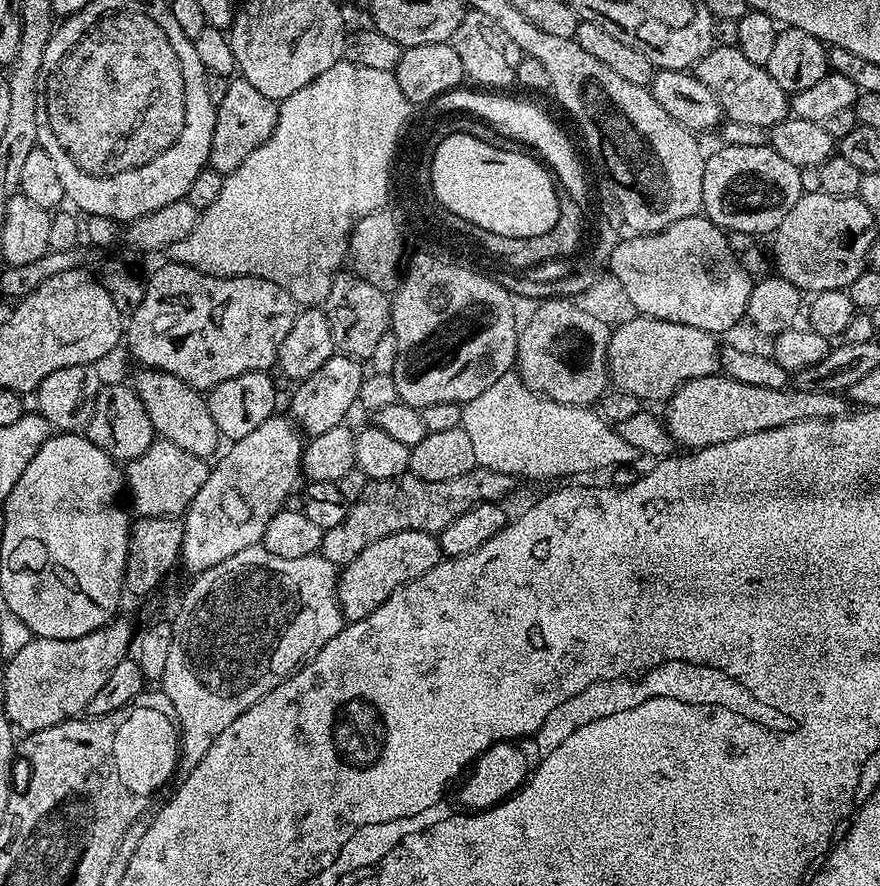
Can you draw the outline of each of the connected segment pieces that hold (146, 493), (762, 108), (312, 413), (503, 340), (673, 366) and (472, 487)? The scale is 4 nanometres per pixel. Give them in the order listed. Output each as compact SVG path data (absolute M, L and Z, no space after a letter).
M153 439L146 454L138 454L138 458L127 461L122 472L122 480L126 492L132 495L131 507L136 507L135 515L142 516L175 516L188 511L194 502L194 494L202 490L202 482L206 482L210 464L205 457L195 456L182 446L174 446L174 442Z
M714 46L694 66L694 74L714 98L718 98L721 113L728 120L743 122L749 126L771 129L778 122L789 119L790 96L770 78L767 67L750 62L738 47L721 48Z
M334 354L326 362L322 362L319 370L314 370L310 378L299 381L292 392L292 412L290 416L298 425L305 437L326 434L326 430L334 430L334 426L345 423L348 411L357 407L366 368L353 356Z
M416 252L412 257L414 257L412 261L410 261L411 259L407 261L406 271L391 297L392 326L390 331L394 334L394 338L398 338L398 362L394 362L394 370L392 371L396 395L399 403L408 404L411 408L421 409L426 406L434 406L434 402L454 402L463 406L468 401L478 398L478 394L482 394L482 390L494 386L494 382L498 382L498 378L502 378L507 372L513 371L516 362L518 320L516 324L516 308L512 305L512 296L498 281L491 280L490 277L483 276L482 273L475 272L472 268L463 268L460 264L451 264L448 261L451 259L445 258L443 255L431 252Z
M635 315L625 324L612 328L612 337L608 343L608 379L611 387L625 392L628 396L637 396L640 400L667 401L686 382L694 378L711 376L720 368L721 345L716 344L717 337L706 330L694 326L682 326L665 320L655 320L652 316Z
M479 466L466 474L458 474L458 478L446 478L446 482L426 482L409 471L394 478L369 480L360 497L349 503L346 518L342 518L338 526L324 529L318 554L326 558L326 562L343 566L362 554L370 542L378 542L378 538L386 538L402 530L438 534L454 522L454 518L466 514L466 510L479 504L503 501L503 496L511 494L512 484L514 478L510 474L498 474L498 470Z

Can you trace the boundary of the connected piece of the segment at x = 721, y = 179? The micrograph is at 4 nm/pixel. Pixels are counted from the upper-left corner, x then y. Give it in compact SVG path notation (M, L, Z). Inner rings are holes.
M724 144L716 153L709 155L704 162L702 174L702 209L703 215L707 216L713 224L727 231L745 231L755 238L762 237L763 232L775 233L776 228L794 210L794 202L804 195L802 190L802 178L799 168L795 168L782 154L778 154L768 144L762 146L734 146Z

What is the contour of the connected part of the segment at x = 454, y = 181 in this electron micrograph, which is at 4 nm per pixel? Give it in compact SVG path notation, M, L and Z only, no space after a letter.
M452 133L444 139L443 142L434 150L431 157L431 193L436 198L436 202L446 210L452 211L458 218L465 219L466 222L472 223L474 226L481 227L482 230L490 230L491 234L505 235L507 238L526 239L532 238L533 235L544 234L554 226L558 218L559 191L557 181L554 179L551 171L535 155L529 154L527 151L520 153L510 153L505 150L498 150L497 147L487 145L478 139L471 137L466 133Z

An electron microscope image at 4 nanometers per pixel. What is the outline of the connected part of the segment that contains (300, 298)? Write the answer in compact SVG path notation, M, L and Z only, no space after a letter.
M345 59L330 66L330 70L326 70L326 74L318 74L318 78L314 78L314 82L302 86L302 90L290 94L290 98L282 101L276 113L276 125L270 138L266 142L262 142L262 146L254 149L233 172L225 175L224 185L218 193L218 198L214 198L214 202L210 202L210 206L201 211L194 230L190 230L190 234L186 238L182 238L182 242L174 242L174 246L166 249L167 259L173 264L185 264L211 276L266 278L270 282L282 286L282 290L286 290L286 294L290 294L290 298L294 298L294 302L298 306L323 306L330 294L330 286L336 281L336 277L341 271L340 263L345 263L348 235L352 233L352 228L359 220L366 218L366 214L381 211L387 205L384 203L388 200L388 183L394 180L392 158L396 154L396 140L404 128L404 123L408 120L408 111L410 110L402 94L402 86L398 86L396 81L395 71L369 70L366 66L354 66Z

